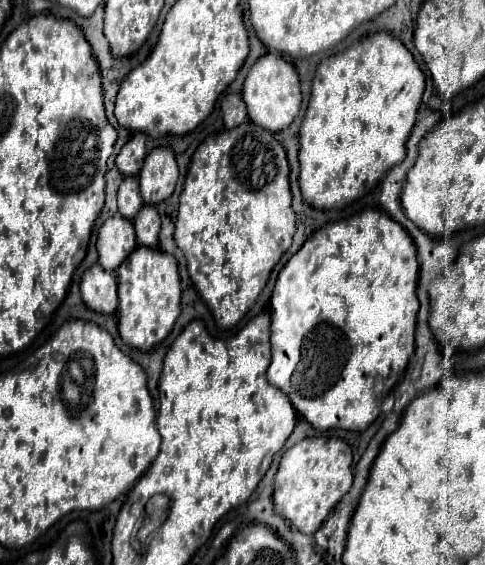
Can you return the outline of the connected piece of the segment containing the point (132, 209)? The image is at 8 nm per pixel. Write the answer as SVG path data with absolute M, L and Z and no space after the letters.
M124 177L122 185L118 187L118 213L126 219L134 219L142 207L138 177Z

